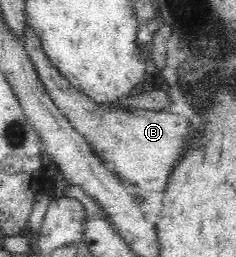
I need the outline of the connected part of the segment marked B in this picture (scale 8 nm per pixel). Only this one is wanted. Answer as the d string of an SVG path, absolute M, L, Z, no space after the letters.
M26 27L23 45L56 106L84 136L107 169L132 189L164 191L172 166L181 156L181 149L192 131L188 119L170 112L170 109L146 110L136 106L120 106L120 101L96 102L83 91L76 90L64 74L54 67L42 49L39 35L29 27Z

